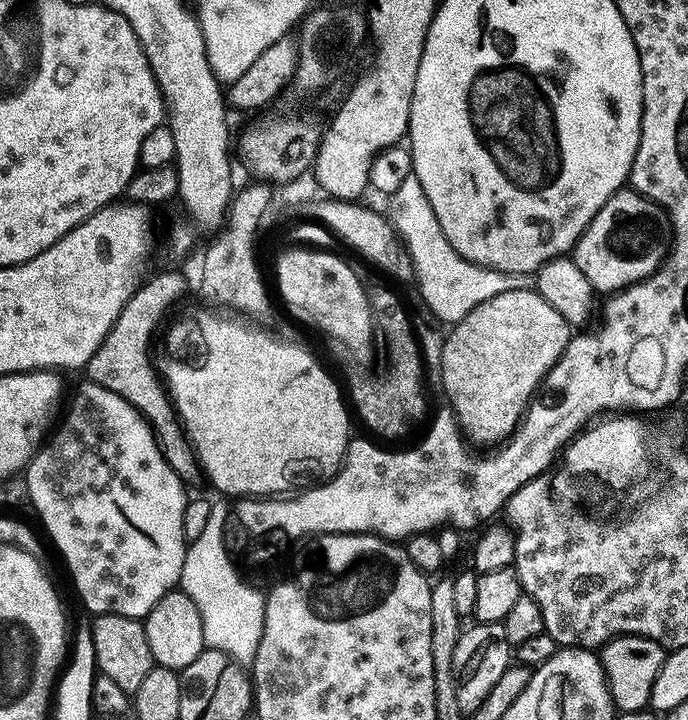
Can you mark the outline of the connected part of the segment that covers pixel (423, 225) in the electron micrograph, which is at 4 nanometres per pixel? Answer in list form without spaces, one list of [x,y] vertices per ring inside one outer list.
[[[415,174],[390,198],[389,204],[393,228],[399,233],[407,253],[408,250],[410,252],[424,302],[440,321],[448,324],[447,326],[460,324],[467,314],[491,298],[506,294],[510,290],[531,288],[532,280],[529,275],[494,271],[462,258],[446,238],[442,224]]]

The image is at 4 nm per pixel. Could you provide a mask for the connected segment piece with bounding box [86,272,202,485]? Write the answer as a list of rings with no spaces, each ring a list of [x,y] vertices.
[[[164,272],[161,276],[154,277],[149,284],[148,281],[141,283],[140,287],[136,289],[136,293],[130,298],[130,302],[122,310],[122,314],[118,318],[114,330],[110,330],[106,342],[102,342],[98,354],[94,354],[94,358],[90,358],[86,375],[88,375],[87,379],[91,381],[91,383],[102,386],[114,394],[118,394],[126,402],[130,402],[130,406],[137,408],[137,410],[146,417],[149,424],[155,428],[156,435],[167,455],[172,469],[180,475],[181,480],[192,485],[202,480],[202,469],[197,461],[196,453],[192,451],[188,437],[174,411],[174,405],[166,391],[166,385],[158,371],[157,365],[154,363],[154,356],[152,360],[152,335],[159,330],[160,323],[164,320],[164,315],[166,315],[187,292],[188,280],[180,272]]]

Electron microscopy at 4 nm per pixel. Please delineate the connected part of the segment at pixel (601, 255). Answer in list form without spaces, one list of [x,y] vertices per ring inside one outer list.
[[[631,190],[615,192],[580,235],[574,249],[578,270],[586,274],[586,282],[590,282],[597,294],[615,294],[633,288],[660,271],[668,259],[670,244],[664,241],[664,232],[666,236],[669,224],[664,209],[657,206],[656,201]]]

